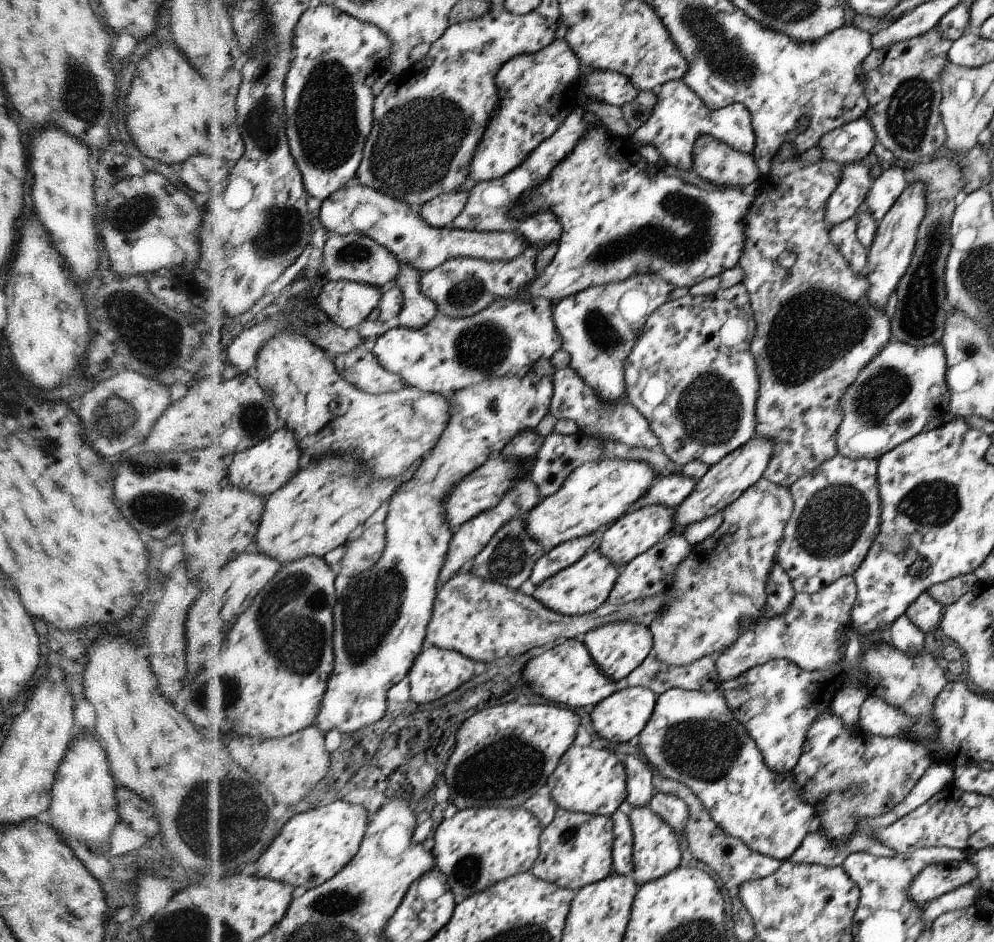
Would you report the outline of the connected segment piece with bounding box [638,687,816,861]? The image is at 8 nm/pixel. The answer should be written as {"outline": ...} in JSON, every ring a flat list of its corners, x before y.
{"outline":[[674,687,658,696,656,708,650,717,648,724,642,729,638,736,638,746,642,750,642,754,650,762,650,766,655,773,662,777,668,777,680,782,683,782,692,792,701,800,701,803,706,807,710,813,712,820,726,833,733,837,744,841,750,850,759,852,760,854,778,859,779,861,788,861,793,856,794,852,800,848,802,841,805,840,812,829,812,825,816,821,816,808,810,803,806,803,801,798,797,790,797,780,794,778,793,772,778,773,770,770,765,762,762,750,754,742,754,739,747,733,747,730,738,722,733,715,732,708,728,706,724,695,720,691,714,689,713,691,687,691,680,687]]}

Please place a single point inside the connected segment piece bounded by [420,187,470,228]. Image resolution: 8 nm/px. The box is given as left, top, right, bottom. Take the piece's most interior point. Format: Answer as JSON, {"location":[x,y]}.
{"location":[443,211]}

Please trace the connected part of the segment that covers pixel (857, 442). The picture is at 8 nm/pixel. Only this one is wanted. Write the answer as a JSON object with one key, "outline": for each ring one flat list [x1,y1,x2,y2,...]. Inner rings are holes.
{"outline":[[890,339,842,397,844,420,837,430,840,455,878,460,889,450,922,432,935,418,949,413,948,356,941,344,915,347]]}

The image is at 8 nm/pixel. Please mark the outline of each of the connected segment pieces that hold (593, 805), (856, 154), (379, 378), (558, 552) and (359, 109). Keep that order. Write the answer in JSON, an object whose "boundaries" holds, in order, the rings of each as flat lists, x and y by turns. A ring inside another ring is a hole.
{"boundaries":[[[591,745,570,746,570,754,562,760,558,774,550,776,547,786,550,796,558,807,575,813,588,813,611,817,616,808,626,800,628,794,628,774,616,756,608,750,593,748]],[[864,116,826,133,818,146,821,159,846,166,866,160,876,143,877,134]],[[369,342,360,345,351,353,335,358,338,370,353,384,375,395,389,393,407,387,401,374,389,371,378,360,374,345]],[[592,533,555,546,536,562,532,576,529,578,530,582,536,587,544,583,554,573,560,573,562,569,566,569,580,561,586,552,598,542,600,542,600,534]],[[321,4,320,6,312,6,310,10,306,11,306,14,301,18,298,23,297,29,295,30,295,59,290,71,289,77,286,83,287,92,287,111,290,114,290,140,291,149,293,150,294,156,298,159,298,166,302,167,302,172,306,177,306,188,311,196,320,198,323,202,326,202,334,193,342,190,350,184,357,181,359,176,359,170,361,164,365,160,365,148,369,140,369,136,373,133,375,125,375,105,377,104,377,96,374,96,374,84,378,82,378,78,382,74,389,70,388,67,388,56,393,54,395,48,394,42,386,34,382,27,377,24,364,22,362,19,356,18,354,15,348,14,346,11,340,11,337,6]]]}

